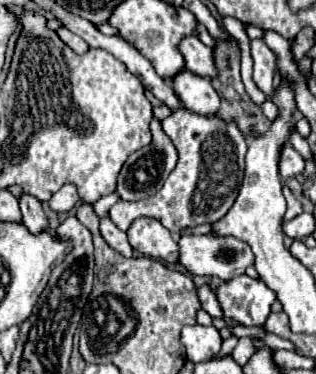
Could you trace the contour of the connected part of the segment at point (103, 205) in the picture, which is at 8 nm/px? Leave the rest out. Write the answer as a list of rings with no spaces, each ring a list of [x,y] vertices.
[[[110,194],[110,196],[104,196],[104,198],[100,198],[96,204],[94,204],[94,210],[96,210],[96,214],[98,216],[104,216],[104,218],[108,218],[108,212],[110,212],[110,208],[118,202],[120,198],[118,198],[118,194]]]

